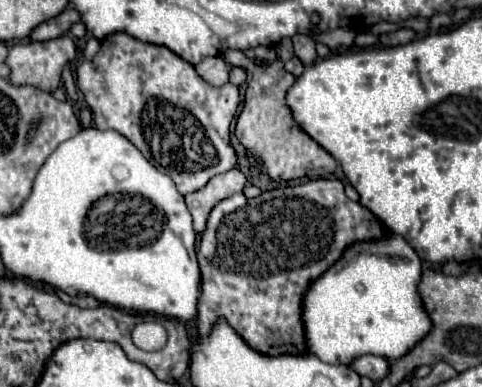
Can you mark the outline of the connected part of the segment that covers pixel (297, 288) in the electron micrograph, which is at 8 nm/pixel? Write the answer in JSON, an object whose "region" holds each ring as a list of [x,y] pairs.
{"region":[[[309,180],[305,184],[297,184],[297,186],[285,186],[285,188],[275,188],[275,190],[267,190],[257,198],[247,198],[243,192],[241,194],[233,194],[231,198],[225,198],[223,202],[219,202],[207,220],[207,228],[201,236],[201,242],[197,246],[197,260],[199,260],[199,268],[201,268],[201,300],[199,300],[199,322],[197,322],[197,330],[201,336],[201,326],[209,326],[217,316],[225,316],[227,322],[235,328],[237,334],[241,334],[251,348],[259,350],[261,354],[267,356],[277,356],[277,354],[303,354],[305,352],[305,336],[303,336],[303,322],[301,322],[301,298],[303,292],[307,290],[309,282],[315,280],[317,276],[321,276],[341,254],[343,250],[357,242],[357,240],[373,240],[373,238],[381,238],[387,234],[387,228],[377,220],[375,214],[371,214],[365,206],[361,206],[359,202],[353,202],[345,196],[343,192],[343,184],[339,180]]]}

